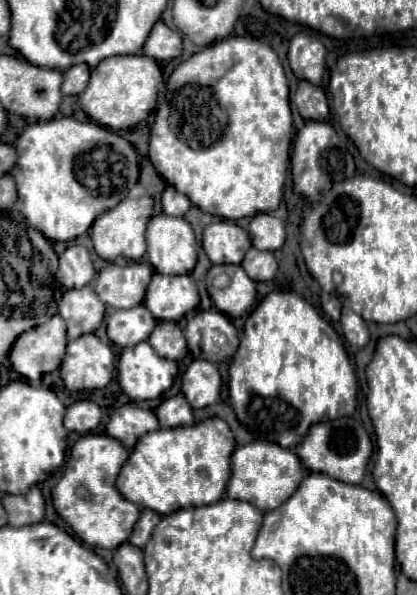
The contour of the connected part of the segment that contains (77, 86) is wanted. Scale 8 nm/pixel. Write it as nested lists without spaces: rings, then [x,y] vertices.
[[[74,65],[64,71],[64,83],[62,83],[62,95],[80,95],[82,89],[86,89],[90,79],[90,67],[88,65]]]

